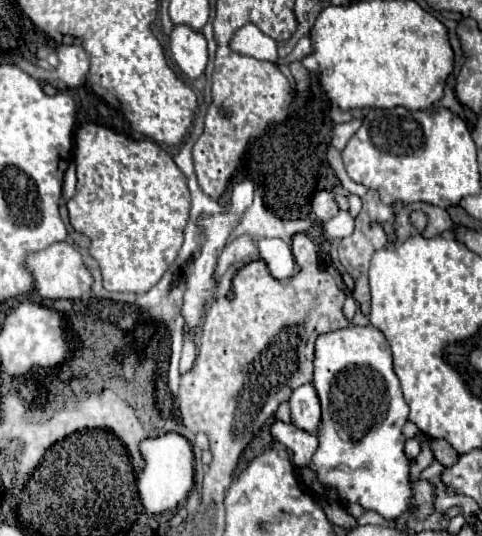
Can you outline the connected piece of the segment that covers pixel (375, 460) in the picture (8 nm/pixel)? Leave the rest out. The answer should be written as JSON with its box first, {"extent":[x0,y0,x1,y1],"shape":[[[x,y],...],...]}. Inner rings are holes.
{"extent":[312,324,432,518],"shape":[[[368,324],[368,326],[348,326],[344,330],[334,330],[334,332],[318,336],[318,340],[316,340],[316,358],[314,358],[314,388],[316,388],[320,404],[322,404],[322,424],[320,424],[320,432],[318,432],[320,446],[314,454],[314,458],[312,458],[312,466],[316,470],[318,480],[322,484],[334,486],[342,498],[348,498],[348,502],[358,502],[366,510],[380,512],[384,518],[398,518],[410,504],[414,504],[414,514],[418,518],[424,518],[424,516],[432,514],[432,484],[422,482],[422,480],[418,480],[416,484],[410,482],[410,460],[404,454],[404,436],[402,436],[402,426],[408,420],[408,404],[402,398],[400,382],[398,382],[398,378],[392,370],[392,352],[390,352],[390,346],[388,346],[384,334],[378,328]]]}

